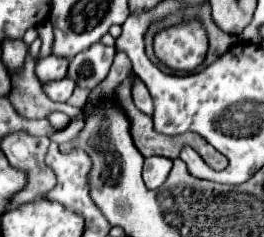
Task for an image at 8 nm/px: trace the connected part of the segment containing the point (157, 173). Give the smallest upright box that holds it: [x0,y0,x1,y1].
[142,157,172,189]

